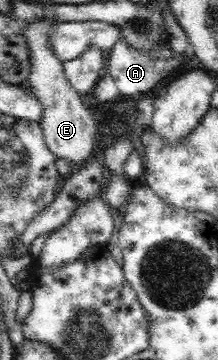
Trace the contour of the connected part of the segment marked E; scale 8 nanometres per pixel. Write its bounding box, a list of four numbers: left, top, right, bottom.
[21,19,97,171]

